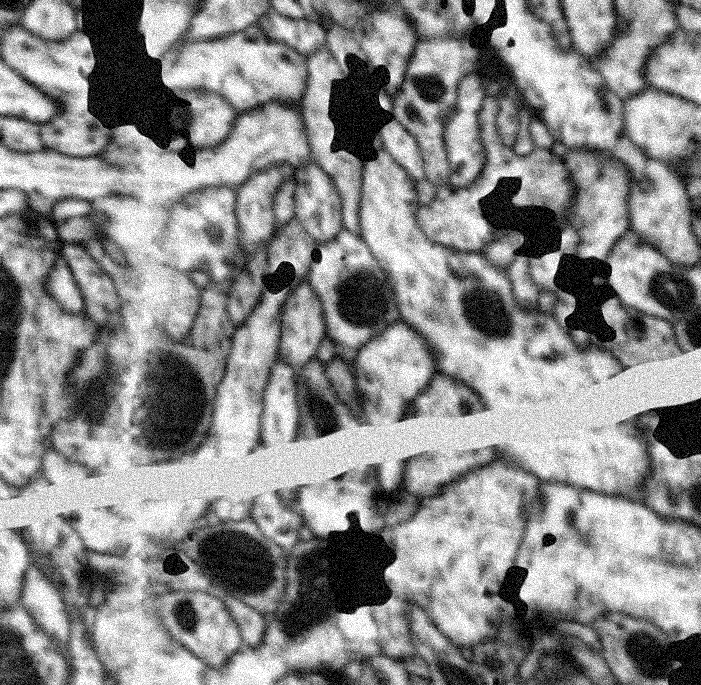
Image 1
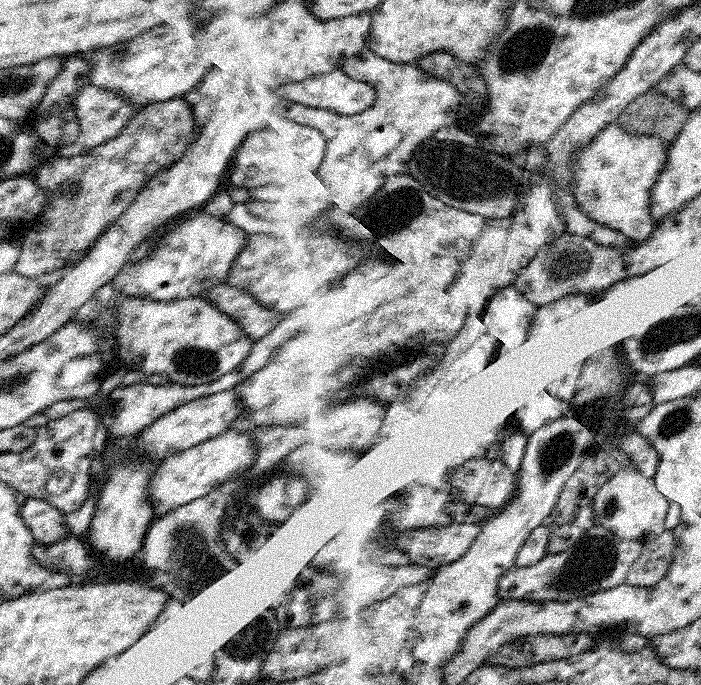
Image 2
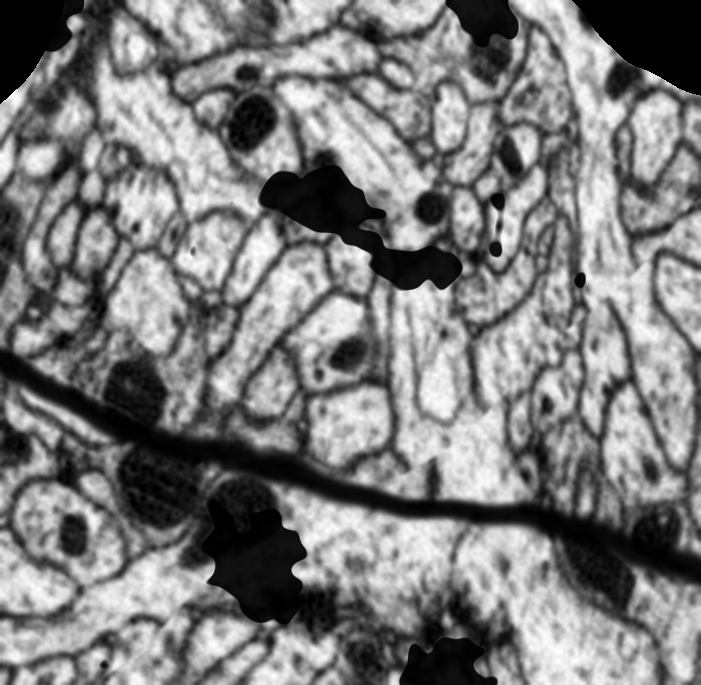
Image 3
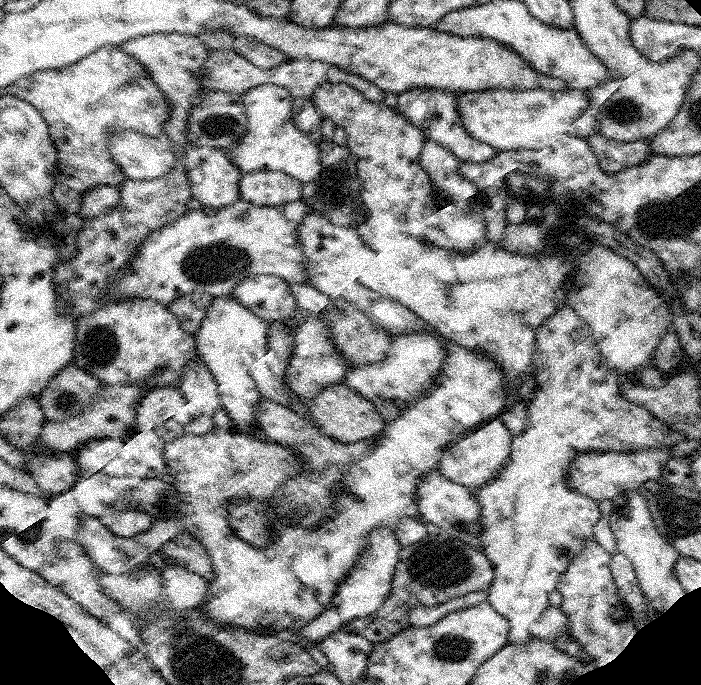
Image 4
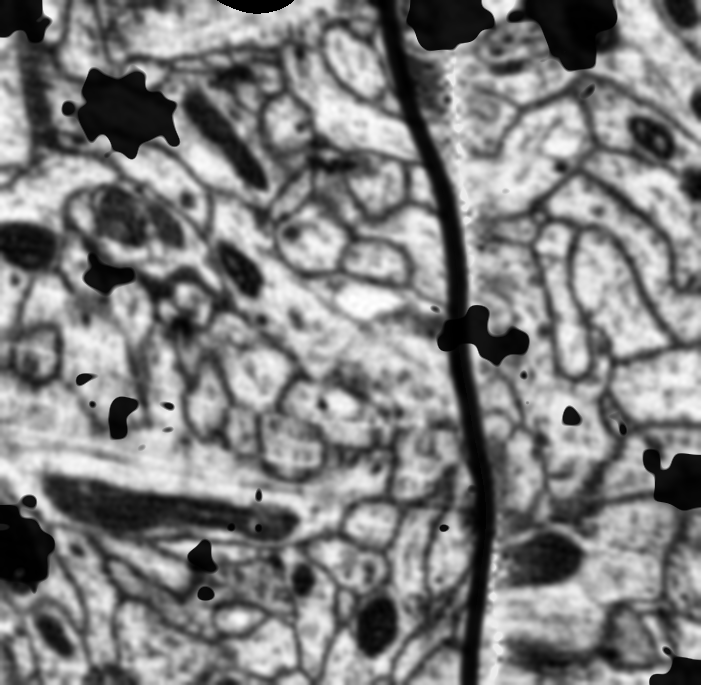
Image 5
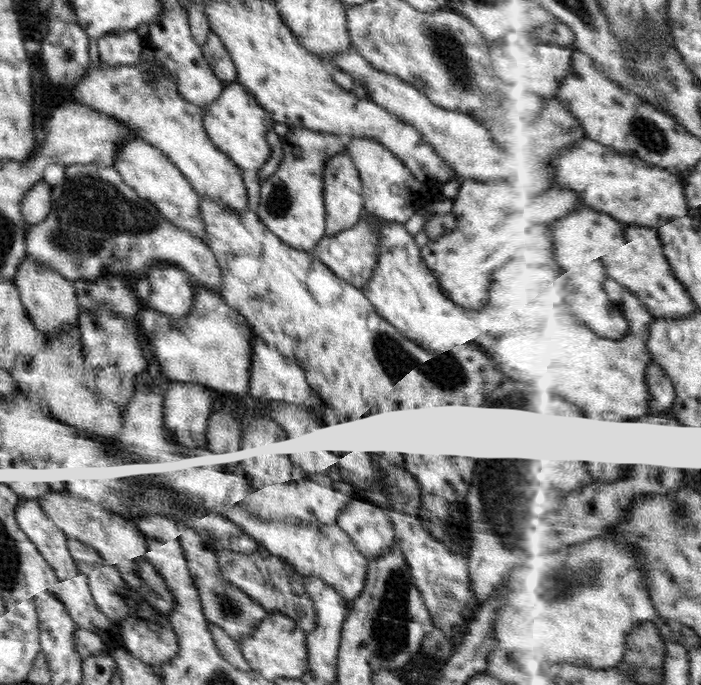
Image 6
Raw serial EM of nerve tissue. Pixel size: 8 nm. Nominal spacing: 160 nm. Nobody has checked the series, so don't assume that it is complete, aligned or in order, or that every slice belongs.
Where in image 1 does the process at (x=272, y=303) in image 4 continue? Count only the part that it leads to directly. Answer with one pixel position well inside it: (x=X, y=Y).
(x=318, y=204)

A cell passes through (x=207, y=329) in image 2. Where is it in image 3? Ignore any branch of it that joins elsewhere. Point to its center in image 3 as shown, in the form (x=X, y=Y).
(x=297, y=284)

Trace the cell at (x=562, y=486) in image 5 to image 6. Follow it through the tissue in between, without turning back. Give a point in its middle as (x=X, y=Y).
(x=524, y=325)

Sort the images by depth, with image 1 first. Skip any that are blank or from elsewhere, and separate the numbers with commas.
1, 3, 4, 5, 6, 2

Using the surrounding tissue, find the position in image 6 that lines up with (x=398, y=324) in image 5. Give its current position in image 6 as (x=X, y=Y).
(x=345, y=315)

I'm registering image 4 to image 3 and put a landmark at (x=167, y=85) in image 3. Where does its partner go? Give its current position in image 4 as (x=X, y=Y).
(x=14, y=423)

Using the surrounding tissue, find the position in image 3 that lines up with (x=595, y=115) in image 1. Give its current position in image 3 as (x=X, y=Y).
(x=616, y=274)

